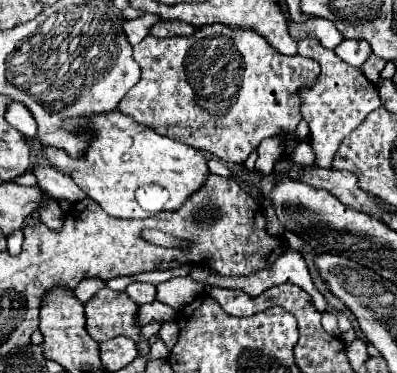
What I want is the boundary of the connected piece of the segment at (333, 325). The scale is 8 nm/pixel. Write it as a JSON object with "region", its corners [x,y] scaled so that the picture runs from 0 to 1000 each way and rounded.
{"region":[[[814,836],[809,869],[816,885],[836,901],[856,903],[859,890],[851,874],[849,853],[831,836]]]}

